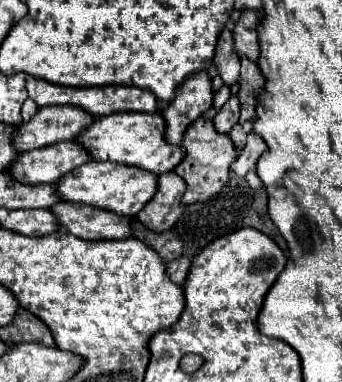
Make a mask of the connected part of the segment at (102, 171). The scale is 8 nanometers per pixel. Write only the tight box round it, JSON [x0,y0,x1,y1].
[56,161,156,217]

